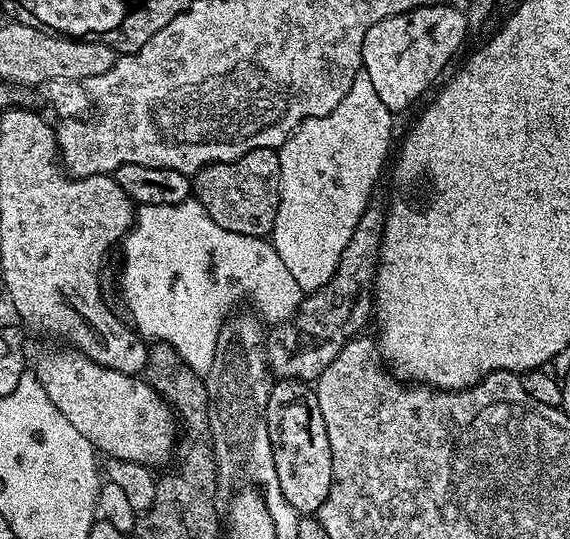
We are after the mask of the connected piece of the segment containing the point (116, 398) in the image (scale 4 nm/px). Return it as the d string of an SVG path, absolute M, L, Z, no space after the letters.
M74 348L62 349L56 354L41 355L33 371L44 386L49 400L56 405L61 416L65 416L67 424L77 428L77 432L81 432L81 436L85 436L85 440L89 440L100 455L107 454L108 459L136 462L152 468L158 468L162 462L170 463L177 449L177 415L163 401L163 397L142 377L105 368Z

